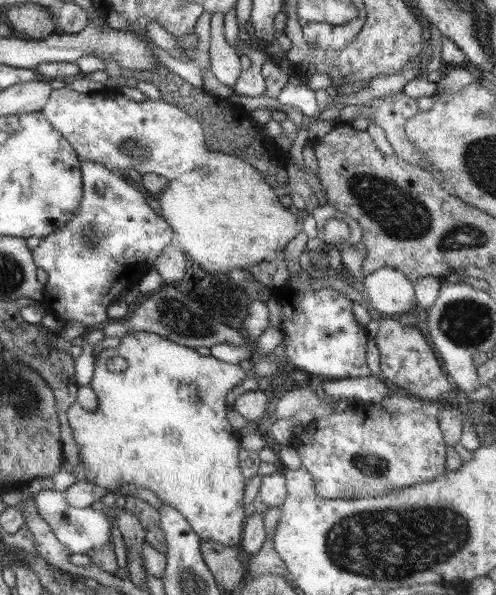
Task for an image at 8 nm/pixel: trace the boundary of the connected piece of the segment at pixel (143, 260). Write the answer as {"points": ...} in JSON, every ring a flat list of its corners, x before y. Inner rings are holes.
{"points":[[81,161,81,175,82,198,80,208,76,210,76,215,74,215,61,230,58,230,55,234,50,234,50,237,41,239,40,244,31,252,35,266,44,269,44,271,48,273,48,283,44,285,45,298,41,301,41,303,46,306,46,310,66,322,76,320,76,322,81,322,86,328,96,328,101,327,110,321,107,315,108,306,119,301,122,290,130,290,131,286,137,285,139,279,144,274,153,269,157,257,162,253,164,248,171,245,172,237,175,236,175,233,166,223,166,220,164,220,162,216,158,216,154,209,148,205,146,202,146,194,140,192,140,188,128,177,112,172,110,169,100,165,100,163,96,163,96,161]]}

